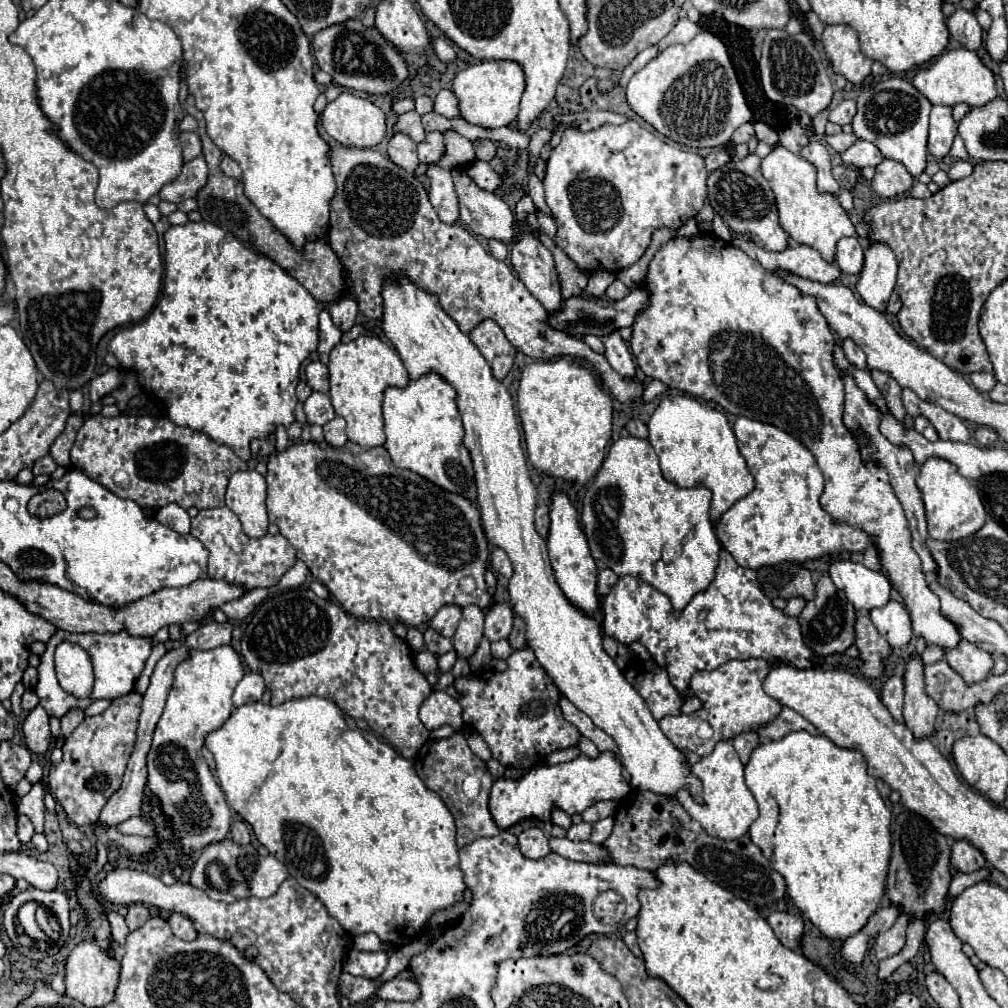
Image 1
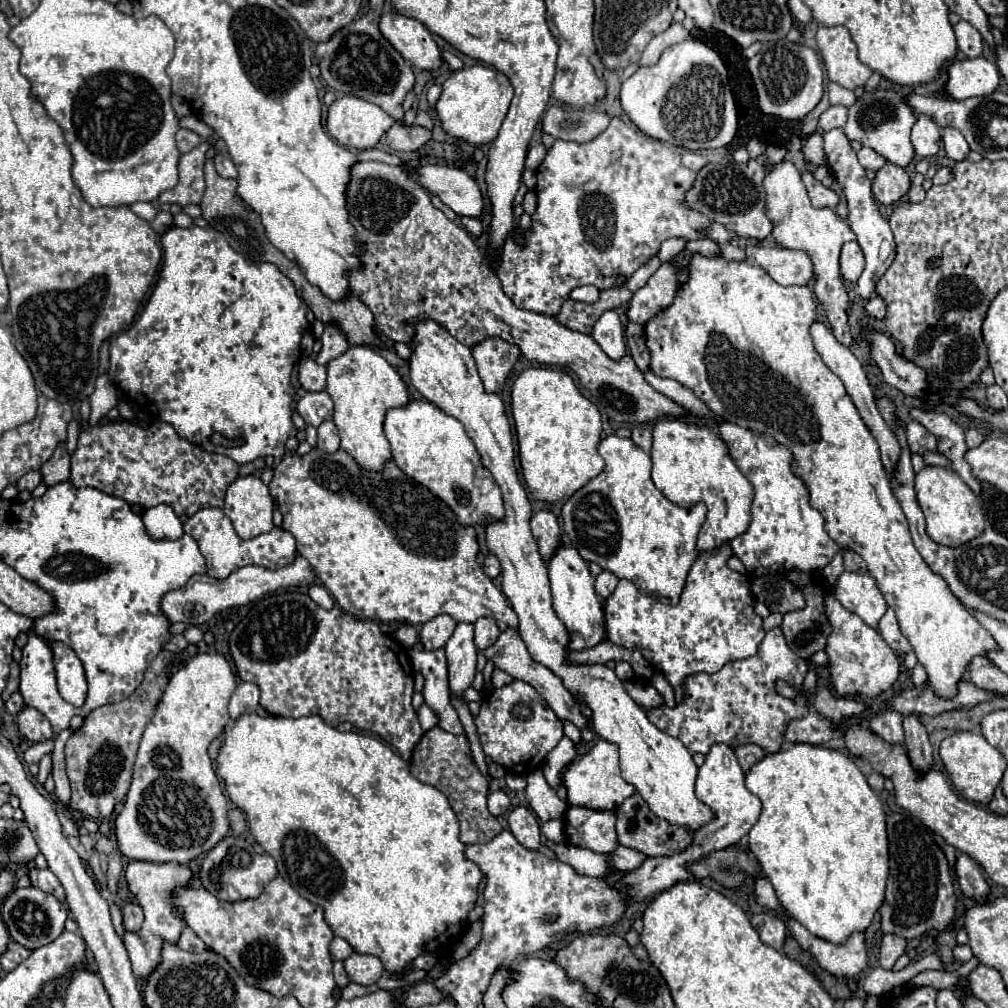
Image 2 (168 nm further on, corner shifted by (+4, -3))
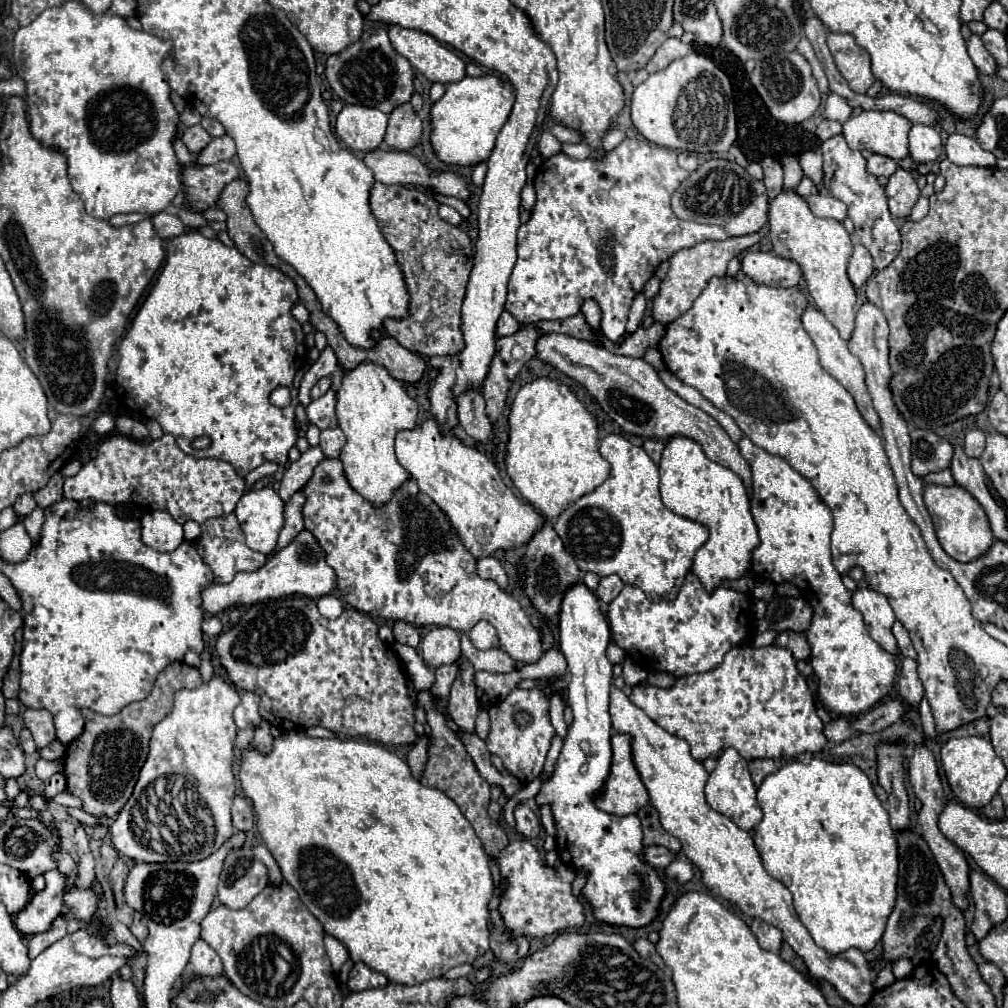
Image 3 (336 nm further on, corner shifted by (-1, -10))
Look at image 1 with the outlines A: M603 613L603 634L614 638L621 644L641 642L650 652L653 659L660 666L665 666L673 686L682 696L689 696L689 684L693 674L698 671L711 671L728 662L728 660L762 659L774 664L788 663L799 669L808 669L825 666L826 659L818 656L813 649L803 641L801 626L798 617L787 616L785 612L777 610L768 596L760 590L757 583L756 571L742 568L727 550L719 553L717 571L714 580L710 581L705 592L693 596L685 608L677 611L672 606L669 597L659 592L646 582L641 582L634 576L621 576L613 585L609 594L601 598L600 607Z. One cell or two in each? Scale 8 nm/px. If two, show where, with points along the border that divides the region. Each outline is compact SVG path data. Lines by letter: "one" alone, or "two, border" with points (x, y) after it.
A: one

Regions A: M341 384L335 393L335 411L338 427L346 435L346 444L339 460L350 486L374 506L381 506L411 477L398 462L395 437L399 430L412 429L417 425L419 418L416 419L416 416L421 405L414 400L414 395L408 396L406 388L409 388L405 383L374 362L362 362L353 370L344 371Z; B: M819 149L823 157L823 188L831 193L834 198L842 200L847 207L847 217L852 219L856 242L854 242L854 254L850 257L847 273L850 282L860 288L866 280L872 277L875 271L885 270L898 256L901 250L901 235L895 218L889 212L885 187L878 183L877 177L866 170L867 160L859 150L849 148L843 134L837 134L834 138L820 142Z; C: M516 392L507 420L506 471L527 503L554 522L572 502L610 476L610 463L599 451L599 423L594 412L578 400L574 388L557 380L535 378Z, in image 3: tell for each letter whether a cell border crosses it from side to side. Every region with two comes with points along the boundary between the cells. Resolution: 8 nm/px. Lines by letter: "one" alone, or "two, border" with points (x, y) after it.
A: one
B: two, border (856, 241), (871, 256), (872, 267), (875, 270)
C: one

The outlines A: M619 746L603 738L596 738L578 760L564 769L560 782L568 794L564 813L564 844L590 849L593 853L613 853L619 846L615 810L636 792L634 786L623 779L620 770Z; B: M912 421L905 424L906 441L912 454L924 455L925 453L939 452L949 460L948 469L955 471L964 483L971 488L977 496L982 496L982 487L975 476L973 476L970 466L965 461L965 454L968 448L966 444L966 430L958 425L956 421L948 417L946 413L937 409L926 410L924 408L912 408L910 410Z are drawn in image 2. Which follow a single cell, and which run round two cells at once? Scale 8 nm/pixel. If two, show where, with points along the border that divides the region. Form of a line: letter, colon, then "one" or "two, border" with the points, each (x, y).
A: two, border (567, 805), (576, 804), (597, 809), (614, 810)
B: two, border (913, 420), (920, 422), (936, 438), (936, 448), (938, 451)

